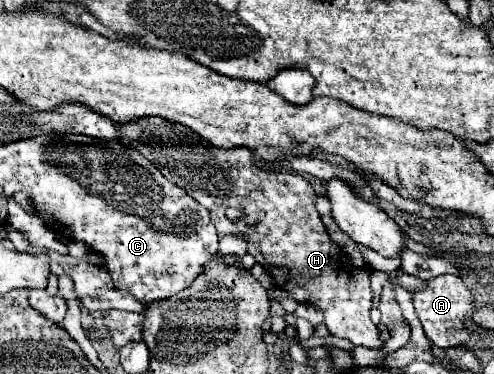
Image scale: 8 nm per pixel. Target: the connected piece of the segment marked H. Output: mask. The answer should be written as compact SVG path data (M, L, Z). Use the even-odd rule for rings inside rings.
M136 118L136 122L124 122L124 126L116 126L120 132L120 142L126 146L136 146L142 150L142 156L150 160L170 182L184 188L192 198L196 198L206 210L210 210L210 218L218 230L218 236L226 234L242 234L250 242L248 254L262 264L270 276L276 280L276 286L290 292L292 298L304 304L312 304L324 312L324 324L328 326L332 336L348 338L356 346L378 348L380 330L370 320L372 308L372 288L370 288L370 270L366 266L358 268L350 262L350 256L336 244L326 232L315 207L316 192L310 182L294 172L276 172L256 164L248 148L218 148L208 144L196 132L186 126L162 120L162 118ZM226 208L244 208L244 216L236 222L230 222L226 216Z

